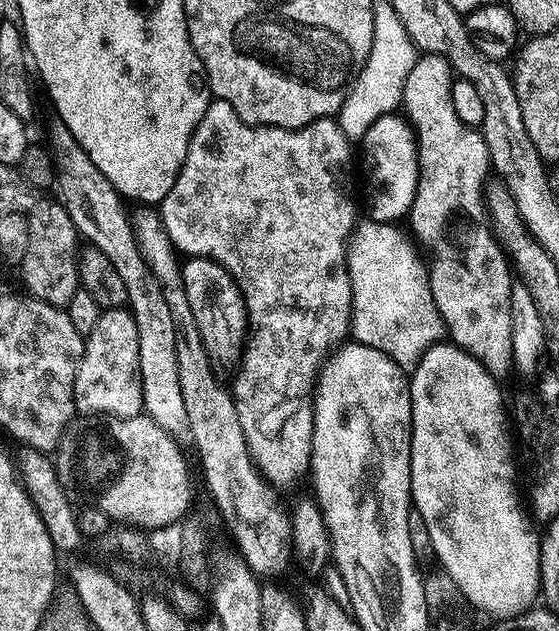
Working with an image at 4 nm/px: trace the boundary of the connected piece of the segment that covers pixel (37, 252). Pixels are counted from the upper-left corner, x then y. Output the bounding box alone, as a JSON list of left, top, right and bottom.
[18,200,81,307]

